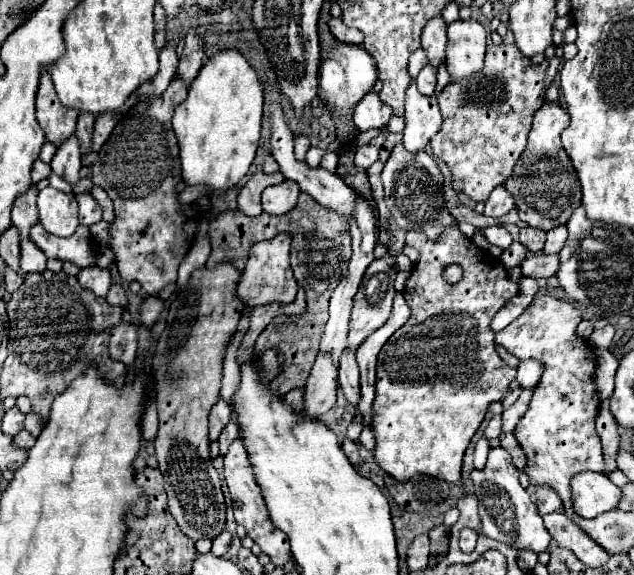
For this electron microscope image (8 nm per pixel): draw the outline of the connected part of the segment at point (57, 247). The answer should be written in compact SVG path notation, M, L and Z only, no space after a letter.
M36 223L30 229L30 239L44 251L46 257L72 261L80 267L94 265L96 253L92 249L92 237L86 225L80 225L76 233L70 237L58 237L58 235L50 235L40 223Z

